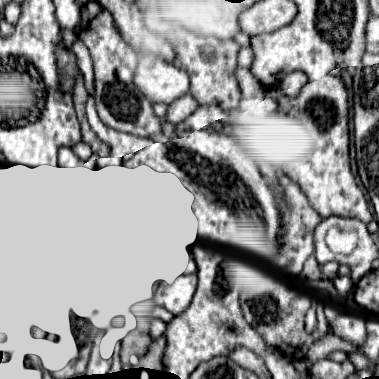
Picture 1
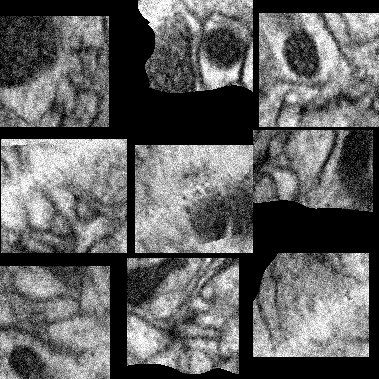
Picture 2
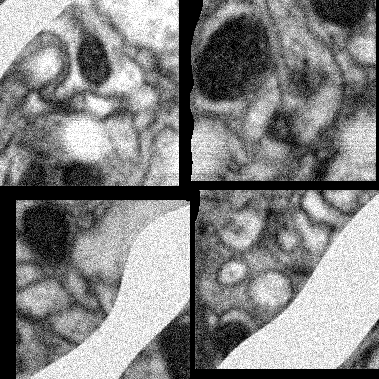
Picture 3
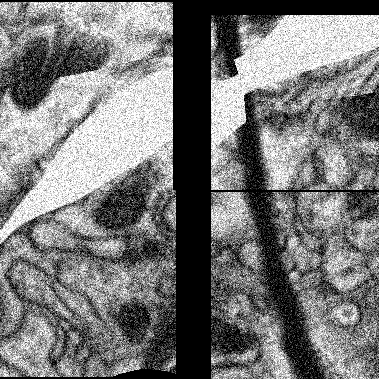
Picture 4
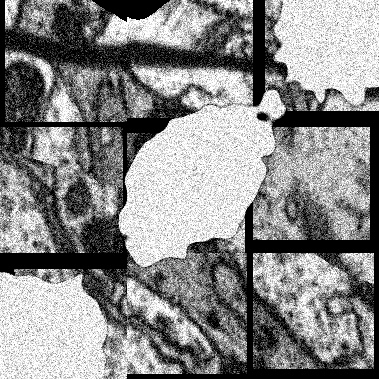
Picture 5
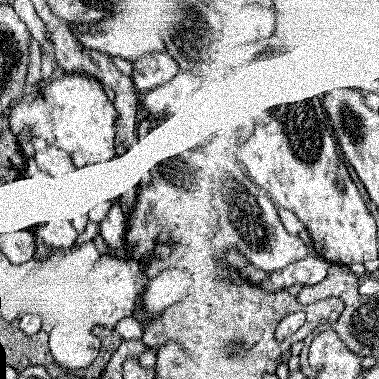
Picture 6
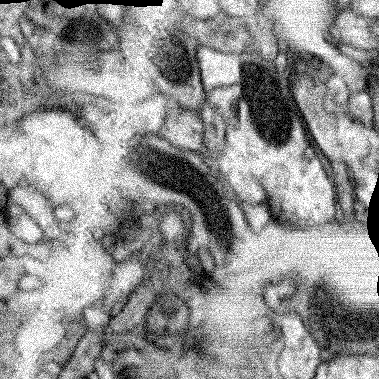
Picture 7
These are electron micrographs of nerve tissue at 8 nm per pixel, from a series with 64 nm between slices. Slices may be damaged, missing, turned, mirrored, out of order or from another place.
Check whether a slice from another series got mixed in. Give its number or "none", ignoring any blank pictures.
5

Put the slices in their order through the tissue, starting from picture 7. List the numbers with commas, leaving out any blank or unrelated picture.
7, 6, 4, 3, 2, 1

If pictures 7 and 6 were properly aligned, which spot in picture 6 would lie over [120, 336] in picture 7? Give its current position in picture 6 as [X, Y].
[153, 350]

